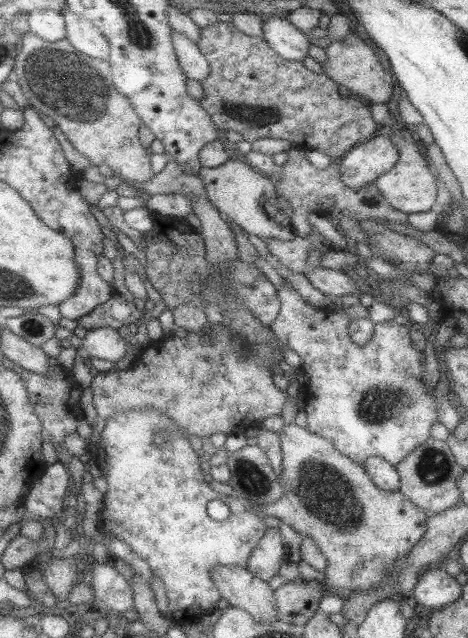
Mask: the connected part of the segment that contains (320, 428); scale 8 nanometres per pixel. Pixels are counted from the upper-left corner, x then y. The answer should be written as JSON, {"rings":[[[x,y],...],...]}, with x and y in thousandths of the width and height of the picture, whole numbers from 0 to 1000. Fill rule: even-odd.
{"rings":[[[611,440],[590,458],[596,491],[573,513],[600,542],[611,541],[639,556],[639,577],[645,585],[656,585],[660,629],[647,643],[654,671],[665,679],[694,687],[724,712],[771,729],[784,718],[801,715],[842,730],[919,685],[923,665],[934,660],[934,630],[921,618],[923,610],[904,599],[908,560],[904,550],[889,549],[876,536],[874,508],[855,509],[840,502],[810,505],[788,534],[767,541],[746,531],[741,520],[752,500],[786,498],[784,483],[776,478],[733,480],[729,487],[675,483]]]}

